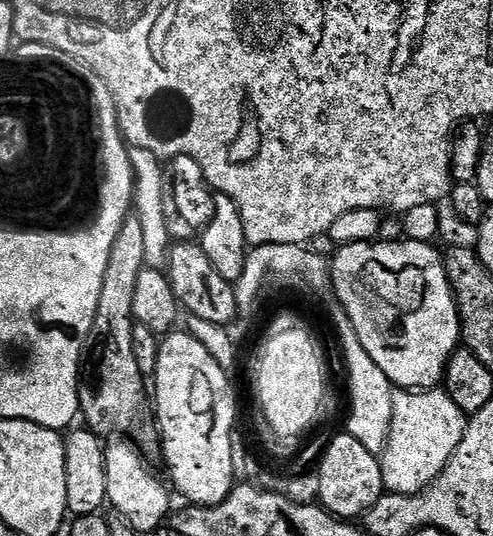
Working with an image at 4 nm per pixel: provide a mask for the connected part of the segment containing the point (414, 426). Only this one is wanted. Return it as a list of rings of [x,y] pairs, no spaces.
[[[444,389],[403,390],[393,396],[389,439],[379,459],[385,490],[391,494],[418,494],[440,476],[465,435],[467,415]]]

